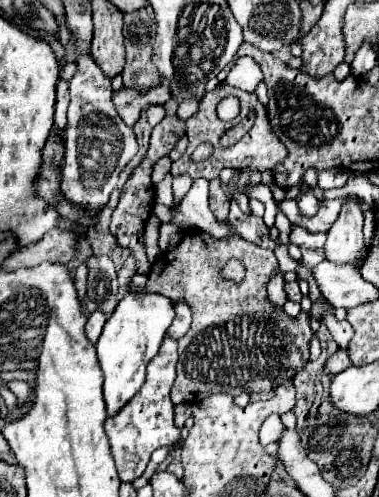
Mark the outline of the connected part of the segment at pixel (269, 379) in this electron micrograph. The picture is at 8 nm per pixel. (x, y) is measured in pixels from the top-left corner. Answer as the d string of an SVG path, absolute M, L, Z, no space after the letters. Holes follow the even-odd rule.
M202 231L186 233L180 245L164 255L164 259L156 259L148 273L146 287L139 288L128 284L128 291L140 293L160 293L168 297L172 303L184 301L192 309L192 325L184 337L178 339L178 365L176 365L176 381L172 385L172 403L200 403L206 395L228 393L232 397L240 393L254 391L272 391L282 379L292 379L306 363L308 363L308 347L312 339L312 329L308 325L308 317L302 313L300 319L290 319L282 309L272 309L266 297L266 285L270 275L278 269L278 261L272 251L260 249L252 243L246 243L238 237L214 239ZM238 259L246 265L246 277L240 285L226 281L220 271L230 261Z

